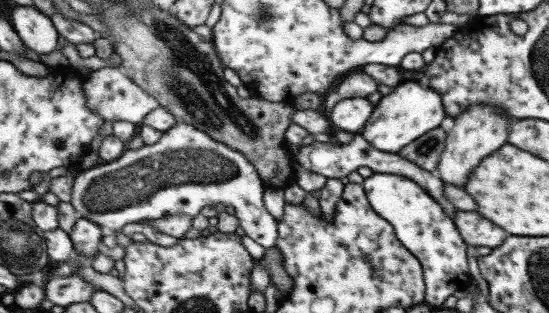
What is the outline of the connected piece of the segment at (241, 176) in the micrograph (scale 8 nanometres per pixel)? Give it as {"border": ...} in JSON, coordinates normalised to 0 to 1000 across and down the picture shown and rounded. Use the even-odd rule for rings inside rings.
{"border":[[[326,383],[295,422],[286,457],[262,460],[246,479],[228,476],[224,492],[204,518],[180,521],[177,530],[153,543],[146,540],[133,569],[124,645],[138,674],[138,693],[158,700],[177,716],[189,741],[202,744],[235,712],[260,712],[308,687],[332,684],[350,700],[375,655],[393,649],[408,658],[421,655],[444,751],[486,796],[501,783],[505,712],[481,665],[477,645],[481,601],[464,530],[435,492],[435,482],[390,450],[383,431]]]}

